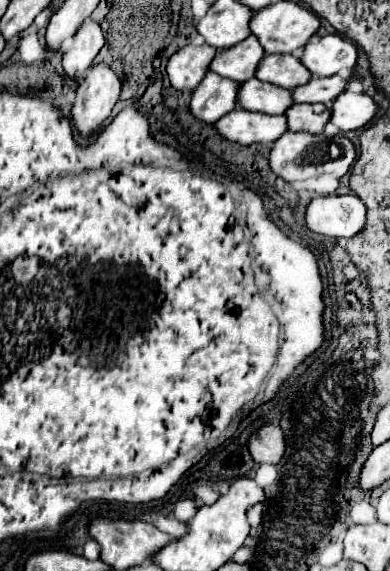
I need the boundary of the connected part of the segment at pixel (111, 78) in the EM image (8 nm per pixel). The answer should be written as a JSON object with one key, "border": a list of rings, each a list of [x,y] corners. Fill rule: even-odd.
{"border":[[[103,63],[89,67],[83,85],[77,87],[77,99],[71,107],[73,127],[89,139],[111,115],[121,91],[119,77]]]}

